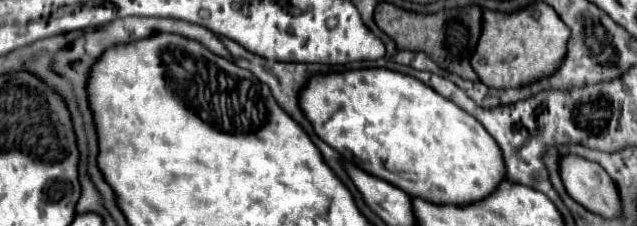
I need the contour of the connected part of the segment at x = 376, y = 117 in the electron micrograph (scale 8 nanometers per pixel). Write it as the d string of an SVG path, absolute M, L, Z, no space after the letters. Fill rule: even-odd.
M361 68L315 78L305 90L305 116L317 136L335 148L347 162L399 186L409 196L423 198L437 206L465 206L491 196L507 178L503 152L495 138L465 110L439 96L423 82L387 68Z

